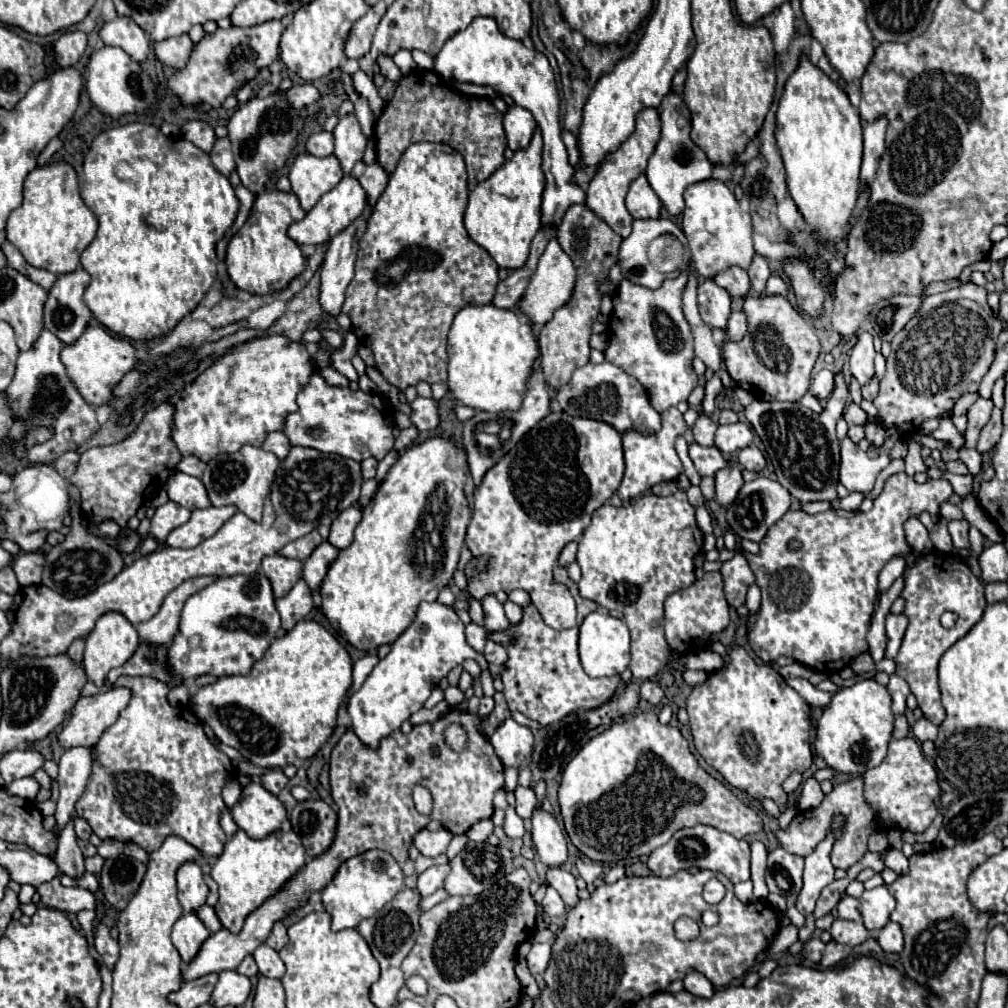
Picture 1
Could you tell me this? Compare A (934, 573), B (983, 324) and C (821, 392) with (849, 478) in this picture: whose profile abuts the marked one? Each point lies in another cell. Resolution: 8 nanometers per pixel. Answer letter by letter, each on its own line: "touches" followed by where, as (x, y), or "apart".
A: apart
B: touches (895, 429)
C: apart

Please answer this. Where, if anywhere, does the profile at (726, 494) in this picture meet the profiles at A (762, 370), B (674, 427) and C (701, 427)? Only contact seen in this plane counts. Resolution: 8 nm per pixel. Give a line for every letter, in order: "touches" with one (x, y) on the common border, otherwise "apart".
A: apart
B: apart
C: apart

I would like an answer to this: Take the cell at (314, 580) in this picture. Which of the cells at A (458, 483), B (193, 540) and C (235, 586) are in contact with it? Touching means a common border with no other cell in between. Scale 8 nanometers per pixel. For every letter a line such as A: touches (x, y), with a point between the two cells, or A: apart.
A: touches (328, 569)
B: apart
C: apart

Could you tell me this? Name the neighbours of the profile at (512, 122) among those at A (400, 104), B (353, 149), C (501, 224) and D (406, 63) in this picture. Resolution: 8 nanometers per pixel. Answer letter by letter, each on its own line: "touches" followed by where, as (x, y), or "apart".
A: touches (503, 130)
B: apart
C: touches (528, 143)
D: apart

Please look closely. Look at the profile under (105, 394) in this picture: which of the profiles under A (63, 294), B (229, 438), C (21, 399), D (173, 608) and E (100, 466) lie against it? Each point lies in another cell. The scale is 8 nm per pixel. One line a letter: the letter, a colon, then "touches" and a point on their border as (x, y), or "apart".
A: touches (78, 337)
B: apart
C: touches (71, 380)
D: apart
E: apart

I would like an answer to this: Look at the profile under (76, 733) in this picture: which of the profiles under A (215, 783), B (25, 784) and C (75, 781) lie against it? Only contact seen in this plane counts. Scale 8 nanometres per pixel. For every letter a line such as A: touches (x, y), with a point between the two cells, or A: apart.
A: touches (119, 712)
B: apart
C: touches (77, 746)

